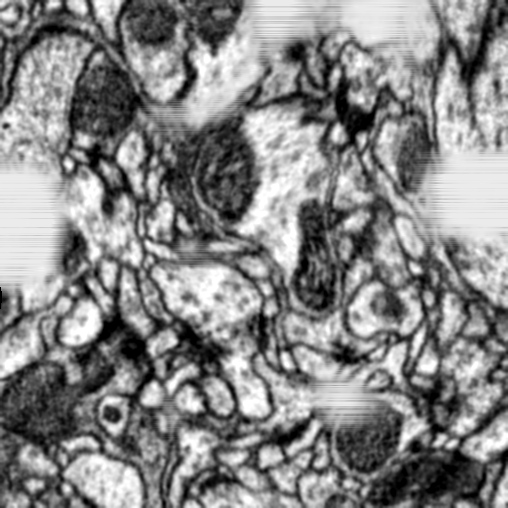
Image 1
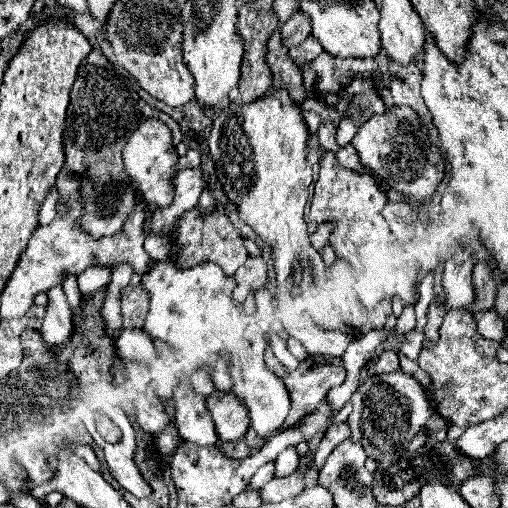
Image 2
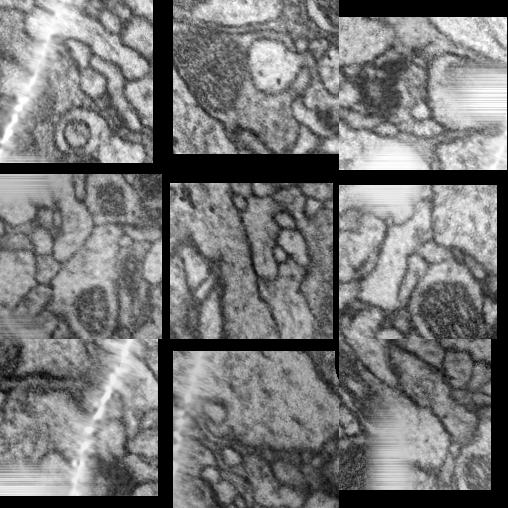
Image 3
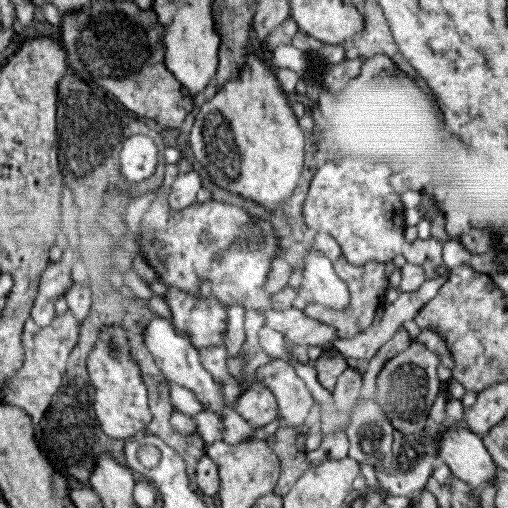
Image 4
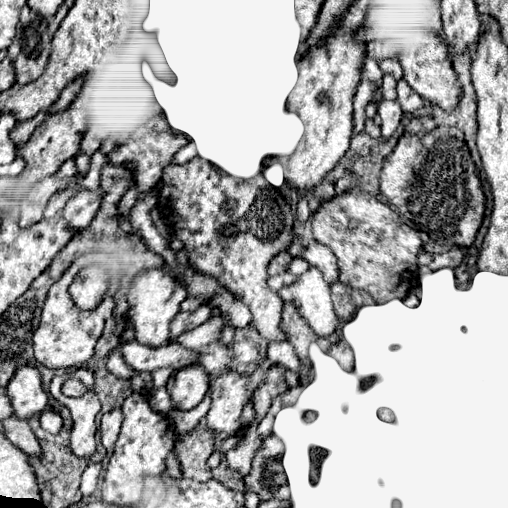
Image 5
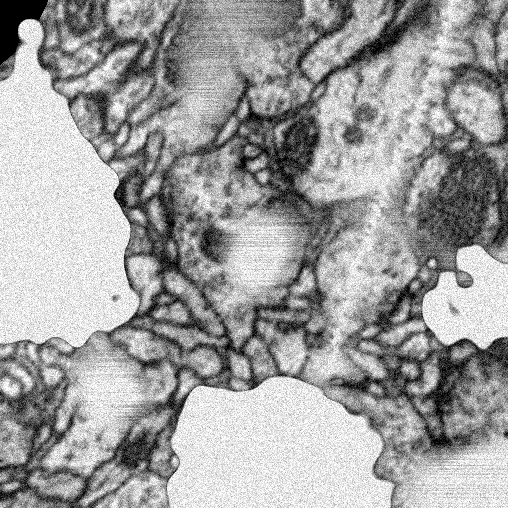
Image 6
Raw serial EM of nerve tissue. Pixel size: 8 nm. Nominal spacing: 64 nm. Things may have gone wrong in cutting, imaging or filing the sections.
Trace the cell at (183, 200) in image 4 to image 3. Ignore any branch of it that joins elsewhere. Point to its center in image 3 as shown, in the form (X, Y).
(333, 65)

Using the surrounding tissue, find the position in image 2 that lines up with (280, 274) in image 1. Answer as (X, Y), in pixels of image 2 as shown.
(268, 273)

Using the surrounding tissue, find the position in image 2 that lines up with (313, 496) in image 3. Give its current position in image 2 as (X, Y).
(488, 306)

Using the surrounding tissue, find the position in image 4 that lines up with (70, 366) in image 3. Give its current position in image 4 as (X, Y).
(274, 219)

